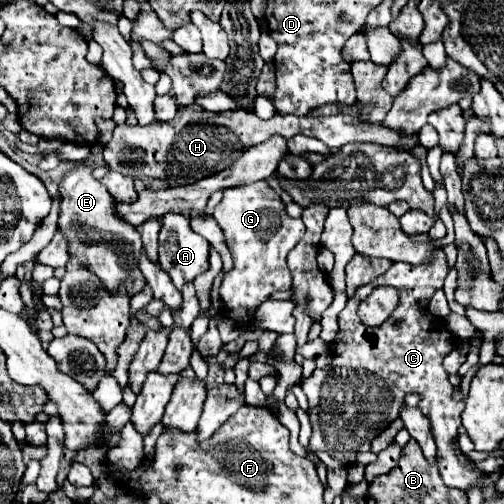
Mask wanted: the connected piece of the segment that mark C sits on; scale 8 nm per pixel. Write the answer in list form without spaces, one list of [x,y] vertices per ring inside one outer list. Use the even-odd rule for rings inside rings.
[[[442,250],[436,252],[434,260],[430,264],[424,264],[424,266],[412,266],[412,264],[406,264],[406,262],[394,262],[392,268],[386,274],[376,278],[372,284],[360,286],[356,296],[348,300],[346,308],[338,316],[338,322],[342,322],[348,328],[346,332],[348,332],[348,338],[352,342],[356,342],[358,338],[366,338],[366,340],[358,340],[356,346],[350,348],[348,354],[342,354],[342,360],[334,352],[334,358],[332,358],[330,366],[326,366],[324,370],[314,370],[314,374],[308,376],[302,382],[302,390],[306,392],[308,402],[310,402],[310,408],[308,408],[308,416],[310,416],[310,424],[312,424],[310,448],[328,452],[334,460],[338,460],[344,466],[356,464],[356,456],[360,452],[370,450],[370,442],[374,440],[374,436],[378,436],[392,420],[398,418],[398,412],[400,412],[400,406],[402,406],[402,398],[406,394],[410,394],[410,392],[418,392],[420,394],[418,408],[422,410],[424,416],[430,418],[432,430],[434,430],[434,436],[436,436],[436,442],[438,442],[438,456],[442,458],[440,460],[440,476],[442,476],[442,480],[446,482],[446,486],[460,488],[460,490],[466,490],[468,486],[474,484],[476,470],[470,466],[466,456],[452,446],[452,440],[458,436],[458,428],[462,424],[460,422],[460,414],[464,410],[464,402],[454,402],[452,400],[452,384],[448,382],[448,372],[444,370],[442,360],[456,346],[456,340],[446,330],[446,324],[444,324],[442,318],[436,318],[430,312],[418,308],[418,302],[422,298],[432,298],[432,294],[438,288],[444,286],[446,274],[448,274],[448,262],[446,262],[446,256],[444,256]],[[380,284],[394,286],[398,290],[398,294],[400,294],[400,302],[394,308],[394,314],[382,326],[370,328],[370,326],[362,324],[362,320],[358,318],[356,310],[358,310],[358,302],[362,298],[366,298],[368,294],[372,294],[372,290],[376,286],[380,286]]]

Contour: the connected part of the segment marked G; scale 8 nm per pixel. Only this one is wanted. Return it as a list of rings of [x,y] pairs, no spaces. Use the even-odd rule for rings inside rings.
[[[258,180],[240,188],[226,188],[212,216],[224,230],[234,260],[234,268],[224,276],[220,286],[220,298],[224,302],[222,314],[238,324],[248,324],[254,318],[256,308],[272,292],[290,288],[292,276],[286,266],[286,254],[304,236],[304,222],[286,212],[282,198],[268,180]]]

